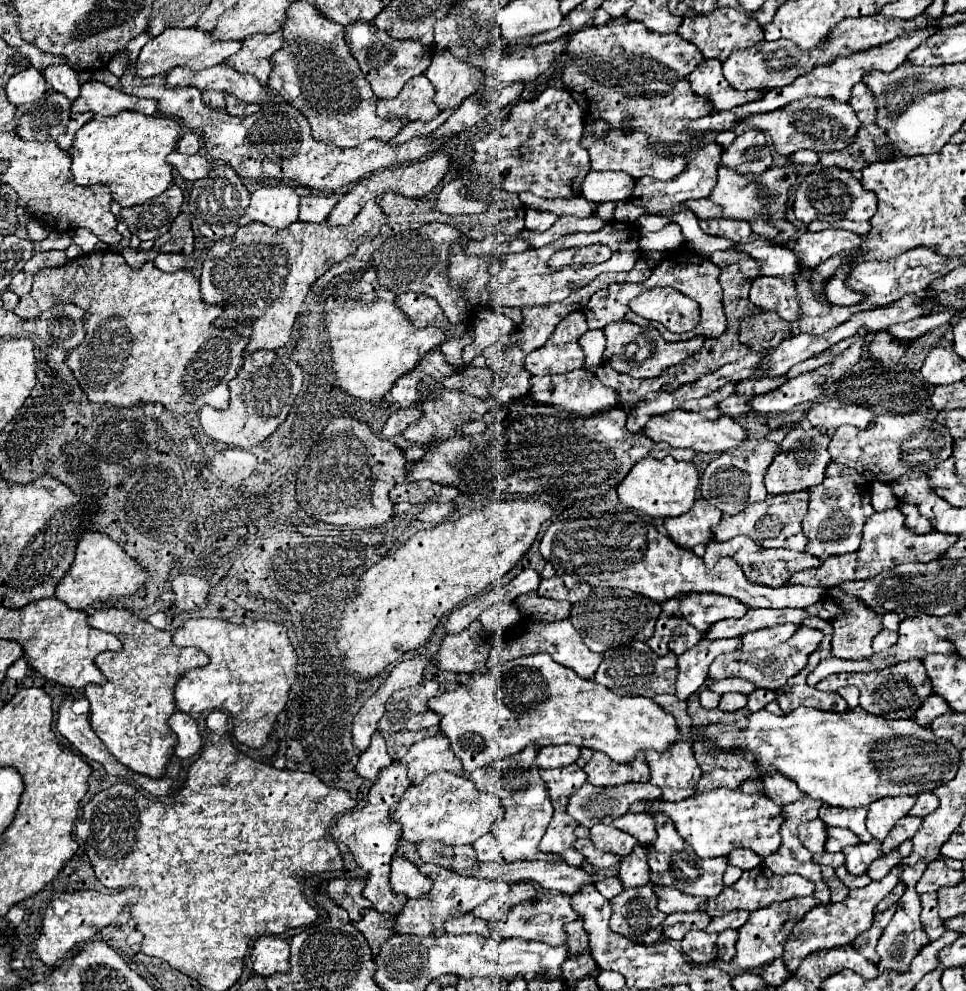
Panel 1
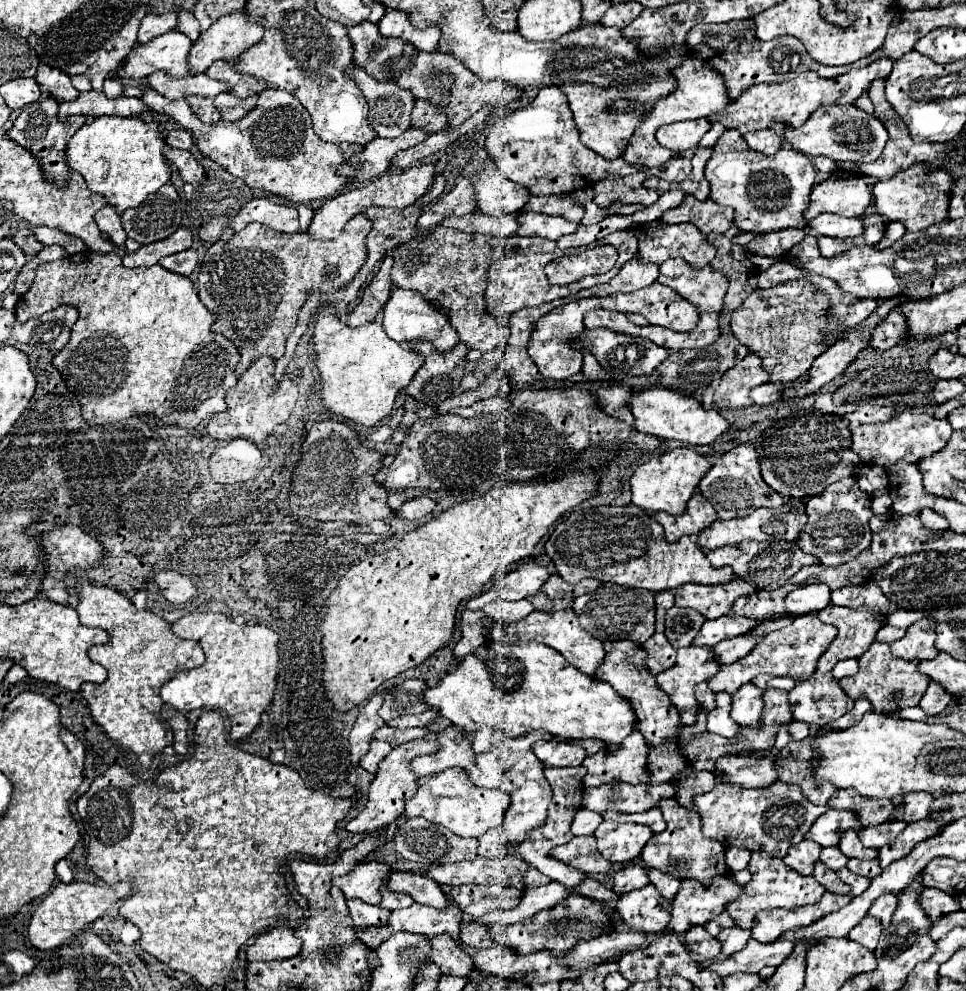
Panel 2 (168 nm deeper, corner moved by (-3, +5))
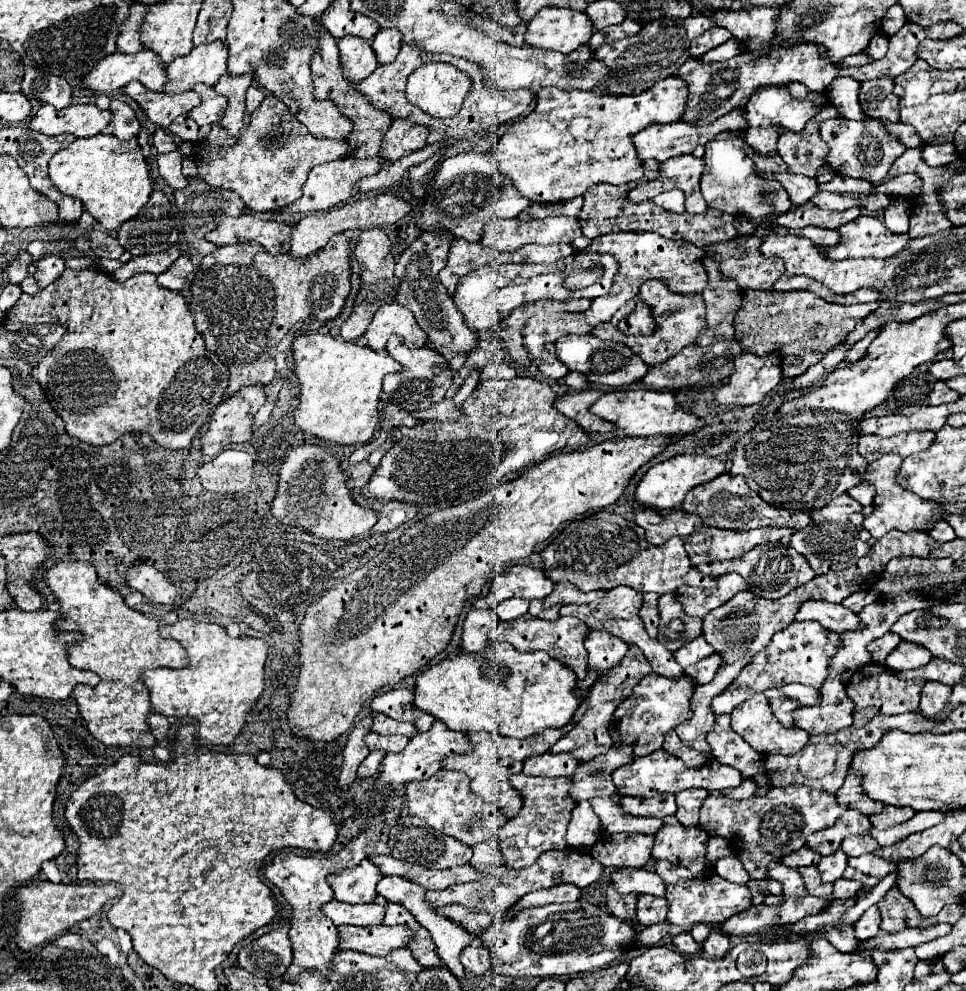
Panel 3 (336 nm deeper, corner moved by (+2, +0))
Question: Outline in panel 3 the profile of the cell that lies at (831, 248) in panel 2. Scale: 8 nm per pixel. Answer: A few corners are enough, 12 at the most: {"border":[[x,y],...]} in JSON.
{"border":[[861,215],[841,229],[827,259],[893,257],[909,235]]}

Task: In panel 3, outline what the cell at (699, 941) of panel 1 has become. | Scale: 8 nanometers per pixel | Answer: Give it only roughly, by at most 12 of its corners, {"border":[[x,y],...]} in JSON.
{"border":[[691,933],[673,937],[673,945],[683,955],[701,955],[703,947]]}

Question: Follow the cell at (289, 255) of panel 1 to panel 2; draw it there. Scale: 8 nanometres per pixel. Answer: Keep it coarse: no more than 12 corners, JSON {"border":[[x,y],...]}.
{"border":[[250,224],[214,242],[198,296],[240,356],[282,356],[310,294],[348,286],[372,228]]}

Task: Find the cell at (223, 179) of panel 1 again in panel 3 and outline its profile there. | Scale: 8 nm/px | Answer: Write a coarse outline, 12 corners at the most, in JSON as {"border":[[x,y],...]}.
{"border":[[183,161],[189,185],[175,191],[185,239],[203,255],[217,245],[205,237],[245,203],[229,189],[197,177]]}

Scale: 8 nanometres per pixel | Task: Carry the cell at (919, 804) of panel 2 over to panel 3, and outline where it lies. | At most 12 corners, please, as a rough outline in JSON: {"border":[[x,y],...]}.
{"border":[[885,807],[871,817],[875,829],[909,821],[913,809]]}

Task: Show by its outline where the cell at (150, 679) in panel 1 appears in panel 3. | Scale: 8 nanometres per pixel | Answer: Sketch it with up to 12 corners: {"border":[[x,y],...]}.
{"border":[[91,563],[45,579],[71,665],[73,697],[105,745],[153,747],[153,667],[189,667],[183,645],[127,607]]}

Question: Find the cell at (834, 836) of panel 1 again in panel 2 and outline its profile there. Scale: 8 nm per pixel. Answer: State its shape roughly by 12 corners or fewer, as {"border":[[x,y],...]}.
{"border":[[856,830],[844,832],[838,848],[848,858],[874,860],[878,850],[864,848]]}

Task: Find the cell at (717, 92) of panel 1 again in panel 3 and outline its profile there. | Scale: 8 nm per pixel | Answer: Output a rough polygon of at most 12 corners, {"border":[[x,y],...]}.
{"border":[[689,85],[545,87],[493,155],[531,203],[643,177],[635,133],[681,121]]}

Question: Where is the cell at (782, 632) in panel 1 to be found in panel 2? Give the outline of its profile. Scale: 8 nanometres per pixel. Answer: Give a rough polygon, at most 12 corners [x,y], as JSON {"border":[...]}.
{"border":[[752,632],[716,644],[714,660],[742,660],[762,638]]}

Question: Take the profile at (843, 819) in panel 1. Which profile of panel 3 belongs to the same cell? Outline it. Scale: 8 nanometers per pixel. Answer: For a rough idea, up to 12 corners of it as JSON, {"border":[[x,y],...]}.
{"border":[[847,773],[837,803],[867,817],[885,805],[861,793],[861,777]]}

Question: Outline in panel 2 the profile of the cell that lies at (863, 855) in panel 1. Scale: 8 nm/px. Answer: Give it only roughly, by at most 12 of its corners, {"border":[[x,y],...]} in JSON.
{"border":[[848,860],[848,870],[866,878],[882,872],[878,860]]}

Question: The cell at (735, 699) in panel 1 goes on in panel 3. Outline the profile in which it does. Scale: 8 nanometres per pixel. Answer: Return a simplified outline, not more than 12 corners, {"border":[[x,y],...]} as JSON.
{"border":[[763,693],[731,711],[731,729],[759,753],[793,755],[809,735],[785,729]]}

